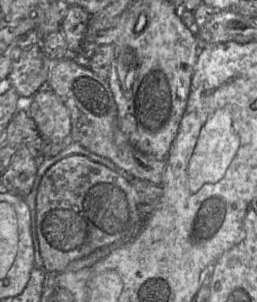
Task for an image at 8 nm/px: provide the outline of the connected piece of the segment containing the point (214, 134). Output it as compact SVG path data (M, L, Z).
M225 108L217 109L201 128L197 144L189 158L187 178L190 192L196 193L205 184L214 184L220 181L238 149L239 140L234 133L230 111Z

